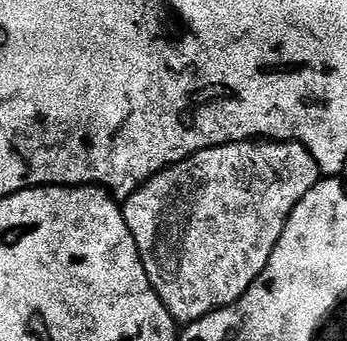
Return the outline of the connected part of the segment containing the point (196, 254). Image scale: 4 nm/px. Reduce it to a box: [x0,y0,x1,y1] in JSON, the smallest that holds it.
[124,139,319,323]

